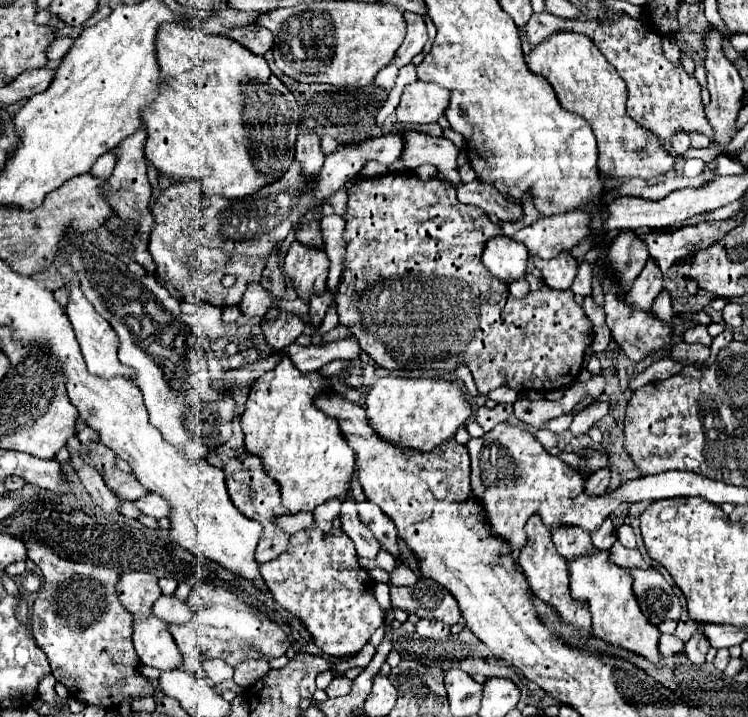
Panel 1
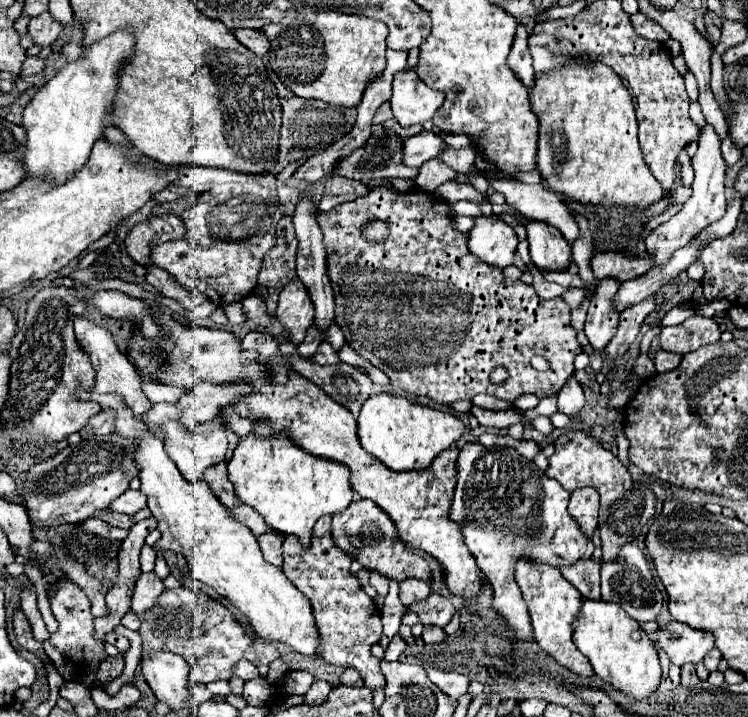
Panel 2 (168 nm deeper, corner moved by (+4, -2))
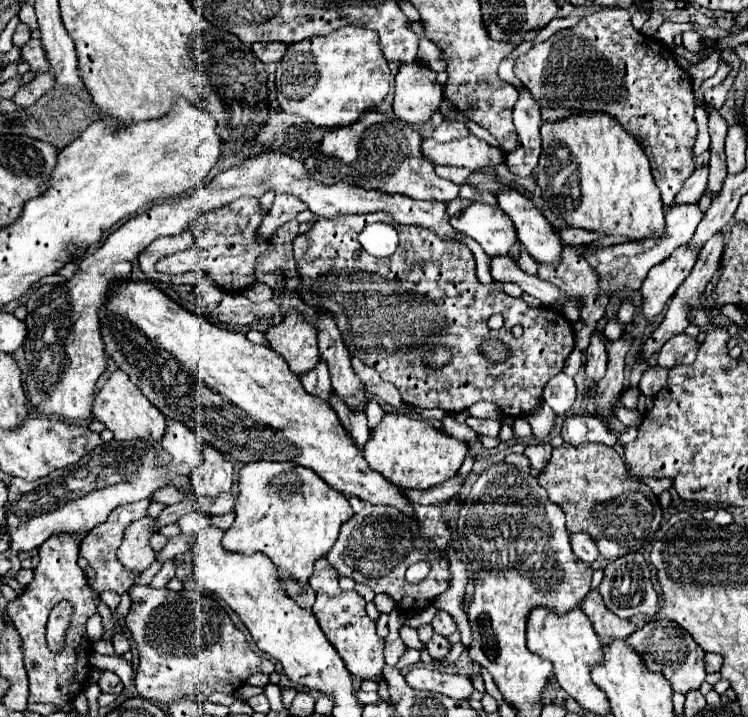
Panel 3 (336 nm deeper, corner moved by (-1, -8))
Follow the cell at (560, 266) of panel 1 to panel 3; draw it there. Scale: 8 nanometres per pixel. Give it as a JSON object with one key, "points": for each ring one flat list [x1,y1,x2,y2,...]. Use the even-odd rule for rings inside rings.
{"points":[[514,188,502,190,500,194,494,196,498,200,498,206,514,222,516,236,520,244,528,250,528,254,536,262,548,262,548,264,560,262,562,242,554,232,554,228,544,218,544,214,532,204,532,200]]}

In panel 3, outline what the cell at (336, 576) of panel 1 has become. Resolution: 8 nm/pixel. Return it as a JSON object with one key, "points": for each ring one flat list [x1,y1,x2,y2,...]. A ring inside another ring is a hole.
{"points":[[320,558,314,566,314,574,310,578,310,588,316,592,316,602,312,606,312,612,330,640,330,644,336,648,340,658,344,660,346,668,360,680,374,680,380,682,376,674,382,674,384,668,384,640,376,634,376,622,372,622,364,610,366,602,362,596,352,592,342,592,338,586,338,572,326,562,326,558]]}

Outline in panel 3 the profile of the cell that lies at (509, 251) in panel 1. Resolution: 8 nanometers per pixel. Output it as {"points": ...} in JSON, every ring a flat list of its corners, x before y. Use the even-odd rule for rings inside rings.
{"points":[[474,202,458,216,454,216,450,224,462,234,476,240,488,256,508,254,512,244,516,242,512,220,498,206]]}

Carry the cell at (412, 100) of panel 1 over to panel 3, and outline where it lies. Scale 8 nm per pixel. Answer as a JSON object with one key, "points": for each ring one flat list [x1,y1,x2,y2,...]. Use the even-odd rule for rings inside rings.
{"points":[[420,62,402,64,396,74,394,114,410,124,426,122,440,110,442,86,436,82,436,72]]}

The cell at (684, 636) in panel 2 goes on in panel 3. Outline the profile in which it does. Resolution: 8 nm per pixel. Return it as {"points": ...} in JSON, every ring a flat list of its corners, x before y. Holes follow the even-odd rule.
{"points":[[656,618,646,622,642,628,638,628,632,636,626,638,628,646,634,646,636,652,640,652,640,658,644,658,648,670,662,672,664,678,670,682,674,692,688,694,688,690,698,690,704,682,706,670,704,670,704,650,696,646,694,638,676,626,676,622,668,618]]}

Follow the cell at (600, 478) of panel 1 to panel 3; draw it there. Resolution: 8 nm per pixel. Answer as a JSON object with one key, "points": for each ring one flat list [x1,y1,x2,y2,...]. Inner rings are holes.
{"points":[[584,532,572,534,570,544,572,544,572,552,576,554,576,558,582,560,584,564,592,564,598,558,598,548,588,534,584,534]]}

